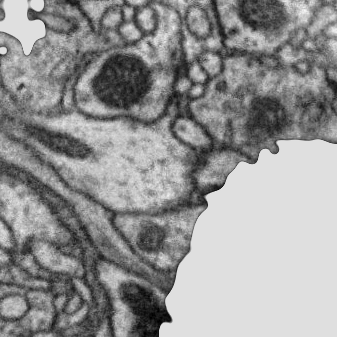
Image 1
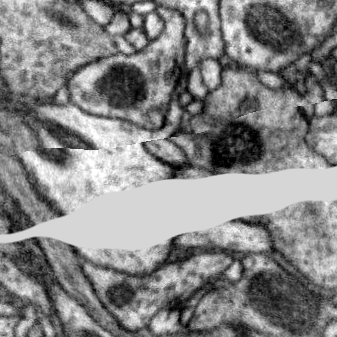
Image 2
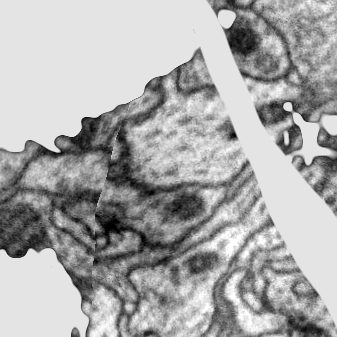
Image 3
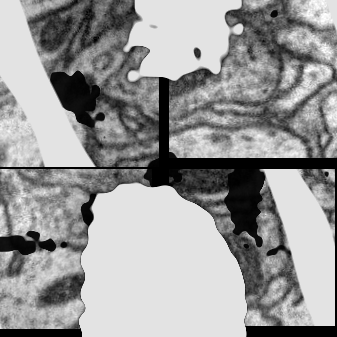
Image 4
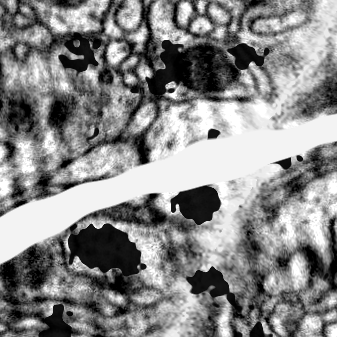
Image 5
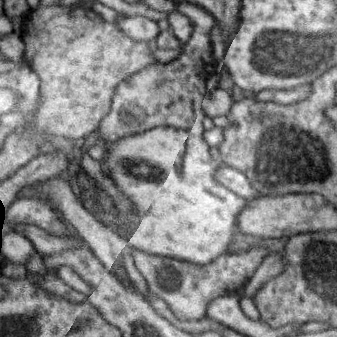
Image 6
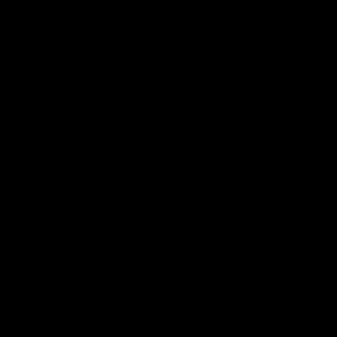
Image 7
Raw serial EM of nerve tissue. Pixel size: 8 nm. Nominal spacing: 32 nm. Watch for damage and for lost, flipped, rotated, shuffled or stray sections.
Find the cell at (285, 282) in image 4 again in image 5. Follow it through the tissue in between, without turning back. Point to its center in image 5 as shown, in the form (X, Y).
(142, 120)

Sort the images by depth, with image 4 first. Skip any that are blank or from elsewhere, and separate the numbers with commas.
4, 6, 3, 2, 1, 5

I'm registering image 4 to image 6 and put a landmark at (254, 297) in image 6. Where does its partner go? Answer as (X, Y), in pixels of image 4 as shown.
(280, 66)

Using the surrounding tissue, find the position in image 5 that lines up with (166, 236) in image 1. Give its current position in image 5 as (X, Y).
(172, 259)

